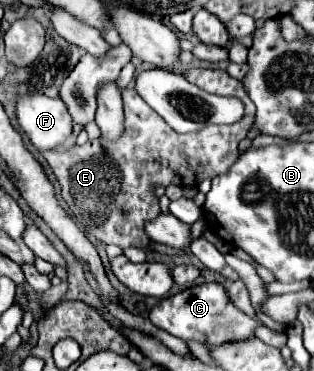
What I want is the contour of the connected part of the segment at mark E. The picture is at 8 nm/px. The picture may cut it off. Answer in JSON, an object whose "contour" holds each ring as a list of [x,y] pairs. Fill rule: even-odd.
{"contour":[[[187,68],[183,70],[183,76],[207,92],[239,96],[245,104],[245,116],[231,126],[207,126],[199,132],[177,134],[131,86],[127,86],[123,88],[125,132],[117,142],[97,138],[83,146],[75,144],[67,152],[41,152],[61,184],[63,198],[69,204],[73,218],[83,224],[85,232],[93,234],[103,244],[145,248],[149,244],[149,238],[145,238],[145,222],[151,222],[161,214],[155,188],[173,184],[197,186],[205,178],[225,174],[239,158],[237,146],[253,128],[255,114],[255,106],[241,82],[221,68]]]}

